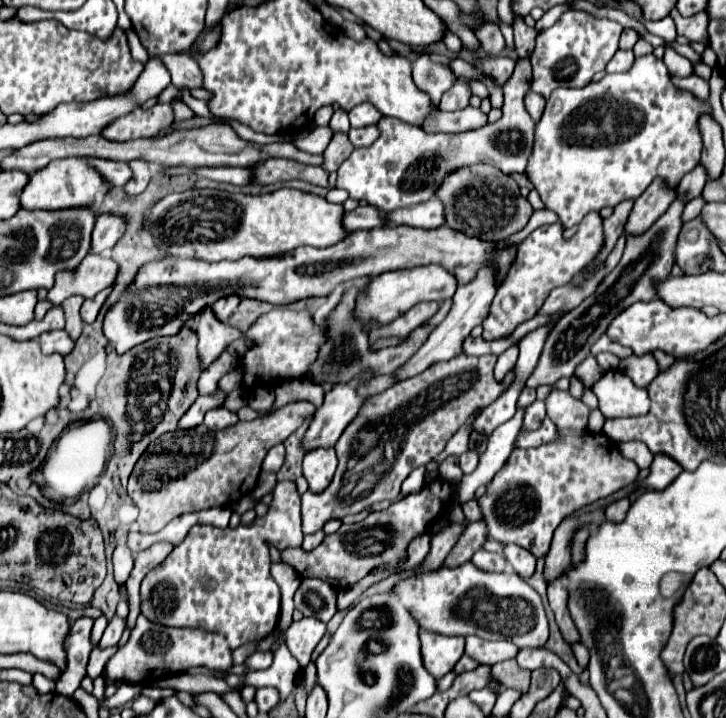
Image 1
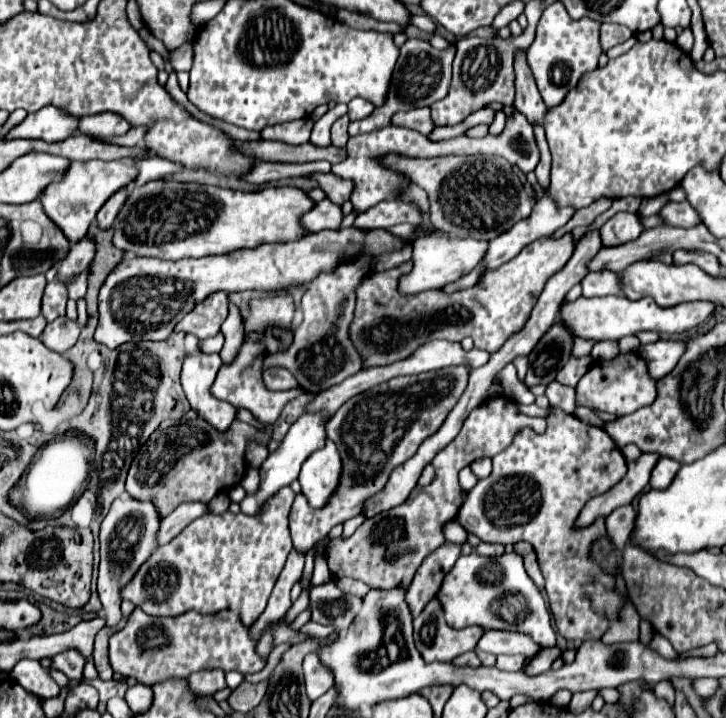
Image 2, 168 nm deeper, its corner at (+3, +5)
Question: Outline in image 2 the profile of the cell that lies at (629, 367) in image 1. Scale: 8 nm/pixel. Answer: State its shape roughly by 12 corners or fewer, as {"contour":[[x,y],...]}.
{"contour":[[659,339],[639,355],[653,379],[677,365],[685,341]]}

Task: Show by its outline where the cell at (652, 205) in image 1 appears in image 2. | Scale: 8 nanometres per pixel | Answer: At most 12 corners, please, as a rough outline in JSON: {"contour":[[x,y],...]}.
{"contour":[[621,211],[601,227],[603,243],[621,245],[643,231],[639,213]]}

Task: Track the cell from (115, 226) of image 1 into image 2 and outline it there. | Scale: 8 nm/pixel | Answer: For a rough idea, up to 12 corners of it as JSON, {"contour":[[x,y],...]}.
{"contour":[[85,235],[69,249],[59,267],[69,281],[95,257],[97,245]]}

